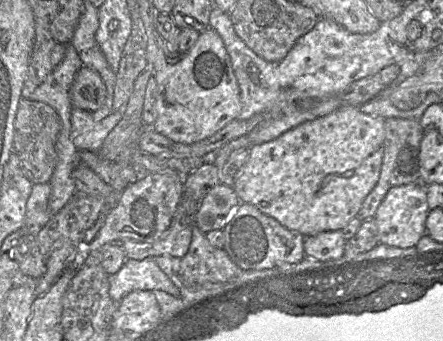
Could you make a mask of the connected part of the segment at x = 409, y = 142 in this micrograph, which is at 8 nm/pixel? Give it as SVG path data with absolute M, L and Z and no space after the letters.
M391 117L385 118L383 124L383 159L379 179L361 205L358 213L361 220L369 220L375 217L378 206L390 188L405 184L420 184L418 166L418 128L416 120Z

